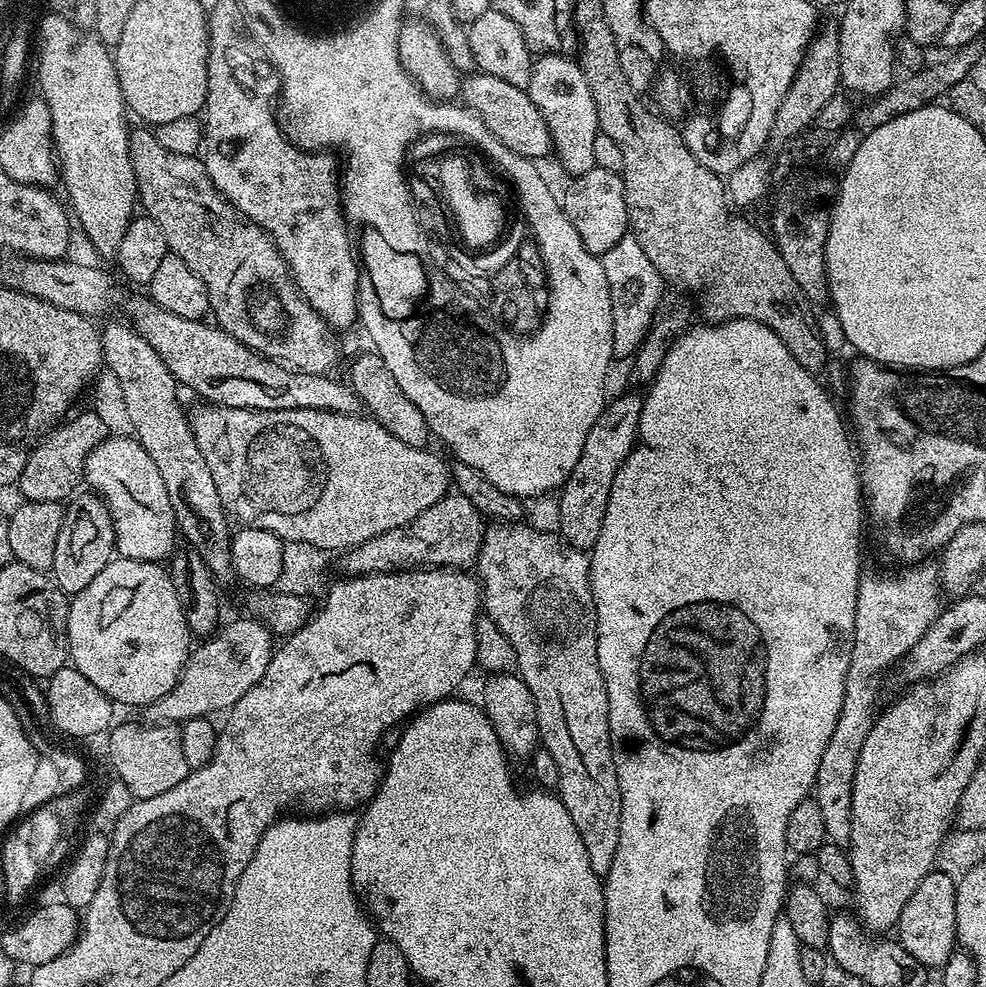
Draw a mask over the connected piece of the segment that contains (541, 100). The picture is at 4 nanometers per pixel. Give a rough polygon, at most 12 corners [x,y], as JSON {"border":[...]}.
{"border":[[539,57],[532,100],[573,177],[597,167],[598,110],[575,59]]}

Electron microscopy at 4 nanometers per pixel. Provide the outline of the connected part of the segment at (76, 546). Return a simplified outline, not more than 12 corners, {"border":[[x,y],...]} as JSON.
{"border":[[93,493],[65,507],[53,581],[70,596],[115,549],[112,516]]}

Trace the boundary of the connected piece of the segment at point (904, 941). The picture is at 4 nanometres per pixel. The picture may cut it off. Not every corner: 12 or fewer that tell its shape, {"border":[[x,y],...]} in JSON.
{"border":[[922,878],[898,942],[925,969],[957,951],[956,885]]}

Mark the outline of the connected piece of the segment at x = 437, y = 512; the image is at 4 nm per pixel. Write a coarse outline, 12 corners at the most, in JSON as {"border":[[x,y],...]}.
{"border":[[443,496],[402,528],[414,565],[475,565],[485,517]]}

